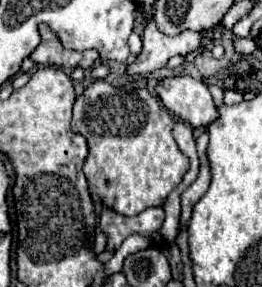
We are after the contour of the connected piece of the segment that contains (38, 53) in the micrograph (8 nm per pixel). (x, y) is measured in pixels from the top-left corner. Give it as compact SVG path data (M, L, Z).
M46 23L40 25L40 35L42 35L42 43L30 55L32 61L38 65L56 65L62 69L68 69L68 67L90 69L98 59L98 53L94 49L90 49L90 51L66 49L60 43L60 39L56 37L56 33Z

